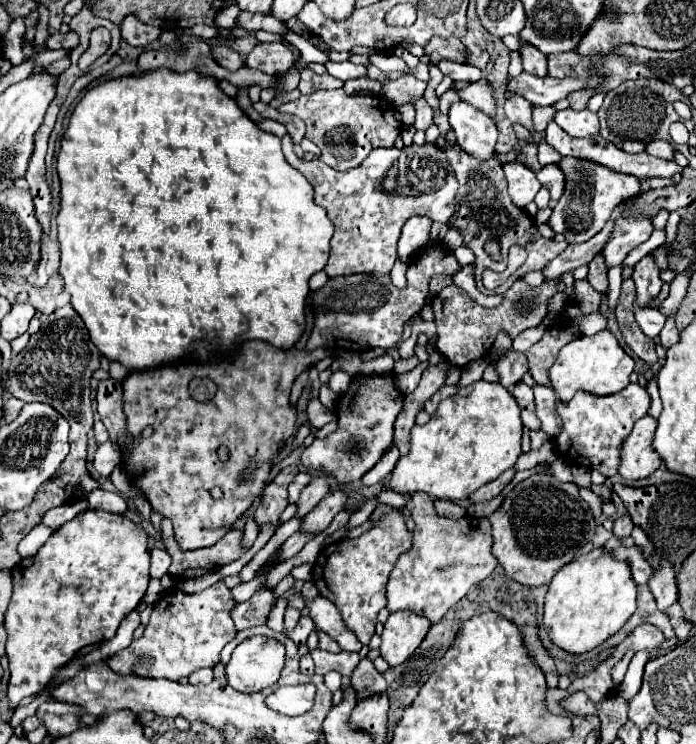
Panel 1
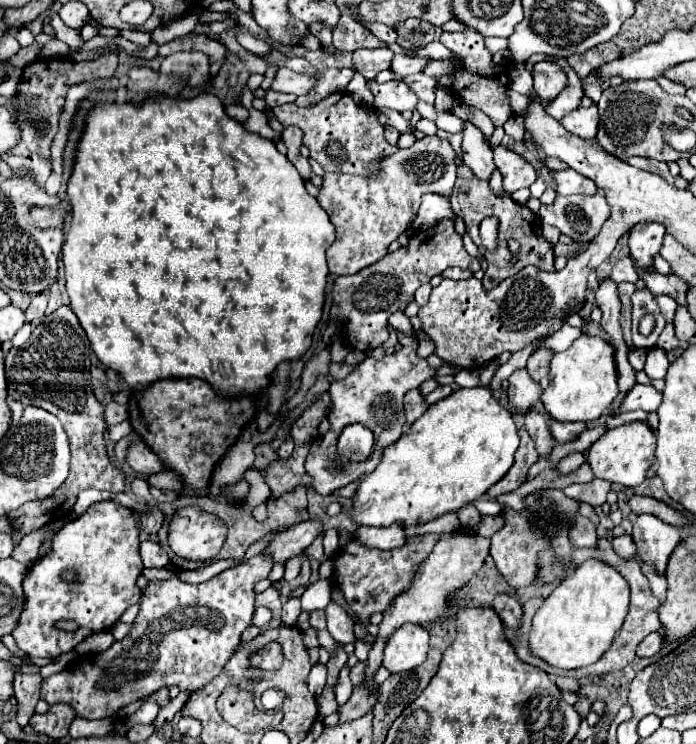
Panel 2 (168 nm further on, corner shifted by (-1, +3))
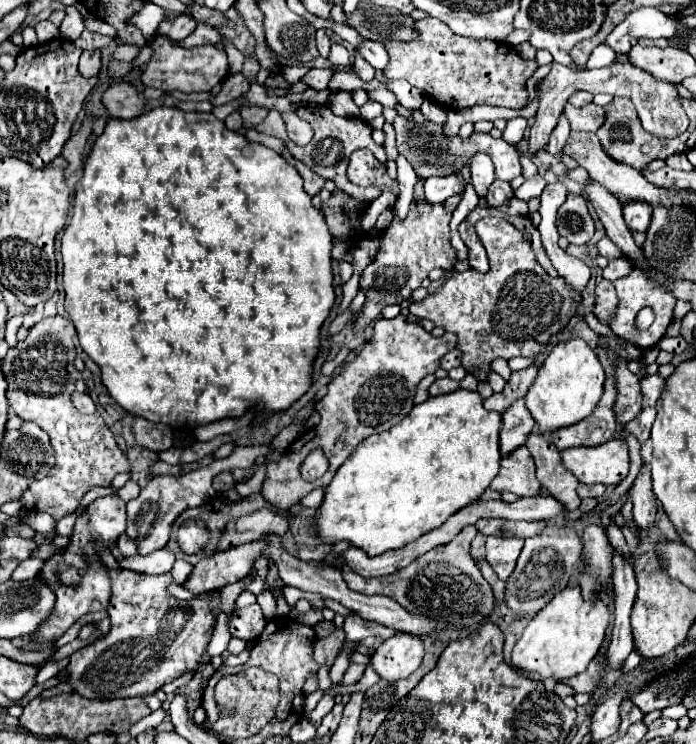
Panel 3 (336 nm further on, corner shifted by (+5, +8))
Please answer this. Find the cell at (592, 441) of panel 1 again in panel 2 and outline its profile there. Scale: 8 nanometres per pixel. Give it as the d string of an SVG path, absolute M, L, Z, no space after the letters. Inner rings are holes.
M634 384L624 400L620 402L618 408L614 408L614 416L620 416L624 412L632 412L632 410L646 410L646 412L656 412L658 406L662 402L662 394L656 392L652 386L642 386L642 384Z

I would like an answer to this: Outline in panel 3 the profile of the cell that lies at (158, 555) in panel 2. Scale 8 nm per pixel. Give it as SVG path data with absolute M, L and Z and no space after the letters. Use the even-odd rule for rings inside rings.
M122 533L122 537L118 537L116 547L120 549L122 555L136 555L136 545L134 545L134 541L126 533Z

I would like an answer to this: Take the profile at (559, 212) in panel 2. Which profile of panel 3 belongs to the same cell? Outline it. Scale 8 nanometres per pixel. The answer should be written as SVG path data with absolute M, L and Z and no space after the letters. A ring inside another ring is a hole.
M568 195L566 203L558 211L558 233L572 245L586 245L594 235L594 221L588 213L586 199L582 195Z

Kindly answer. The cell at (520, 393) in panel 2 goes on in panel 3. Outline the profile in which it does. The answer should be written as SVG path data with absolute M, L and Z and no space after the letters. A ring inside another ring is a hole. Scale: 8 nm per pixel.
M516 401L506 413L502 413L500 427L500 453L508 457L514 449L526 443L526 437L534 431L534 419L526 409L524 401Z

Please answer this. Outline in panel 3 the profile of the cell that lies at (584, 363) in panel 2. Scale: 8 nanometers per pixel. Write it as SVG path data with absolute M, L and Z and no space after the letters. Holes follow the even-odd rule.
M572 337L572 339L558 343L552 349L552 353L544 359L534 383L530 385L530 389L524 397L526 407L538 425L538 433L548 435L554 429L574 425L574 423L582 421L584 417L588 417L594 411L594 407L602 395L604 379L606 379L606 375L598 361L598 355L596 355L596 351L592 351L588 347L586 341Z

